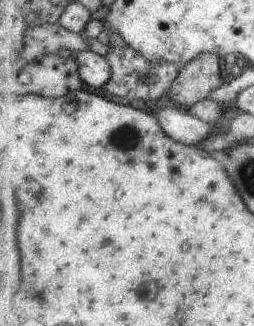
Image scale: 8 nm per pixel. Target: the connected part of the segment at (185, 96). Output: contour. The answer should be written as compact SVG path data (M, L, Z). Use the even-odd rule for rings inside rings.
M213 53L197 55L192 63L181 68L179 78L170 91L176 106L188 111L223 86L223 63L219 58Z

